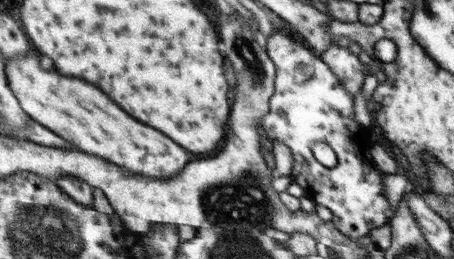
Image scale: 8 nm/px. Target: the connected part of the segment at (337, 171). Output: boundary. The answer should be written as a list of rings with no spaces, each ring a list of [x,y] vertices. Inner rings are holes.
[[[273,32],[267,38],[266,52],[275,65],[275,80],[270,110],[262,118],[264,134],[272,142],[275,139],[284,142],[292,151],[292,183],[304,189],[306,198],[330,210],[336,230],[358,243],[370,230],[388,225],[392,220],[392,210],[382,190],[384,171],[374,164],[371,154],[371,130],[360,128],[354,120],[352,95],[341,78],[300,38]],[[316,142],[326,142],[332,147],[337,154],[334,167],[322,165],[312,155],[310,148]]]

